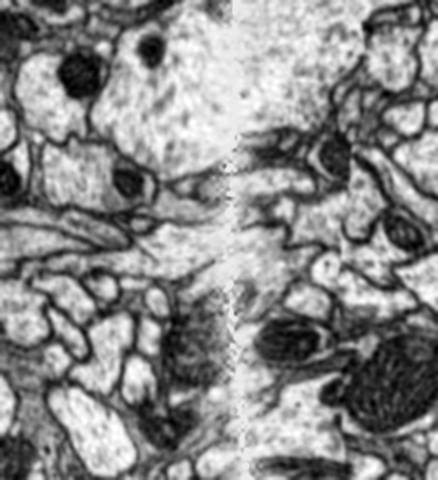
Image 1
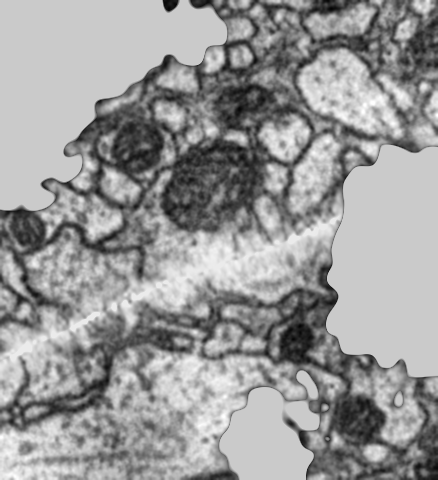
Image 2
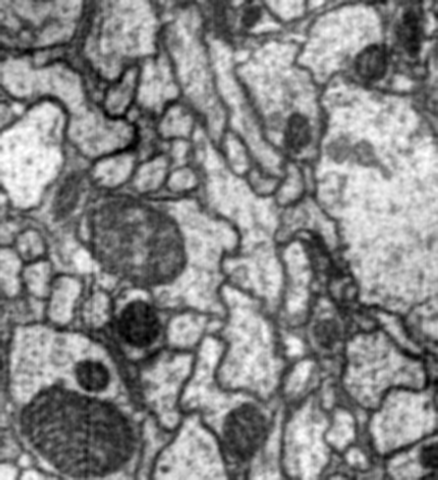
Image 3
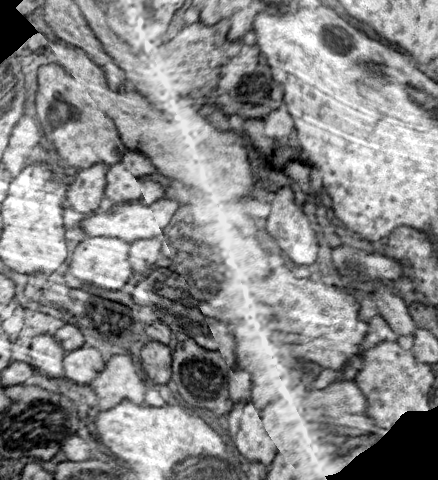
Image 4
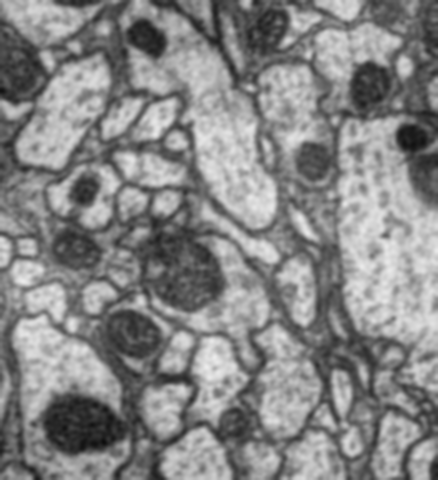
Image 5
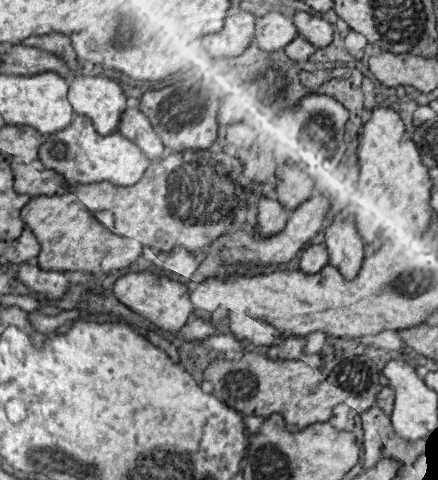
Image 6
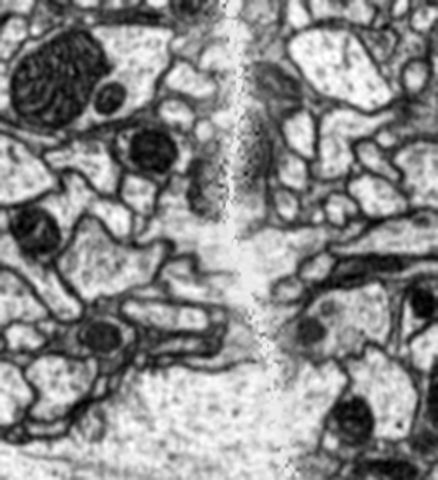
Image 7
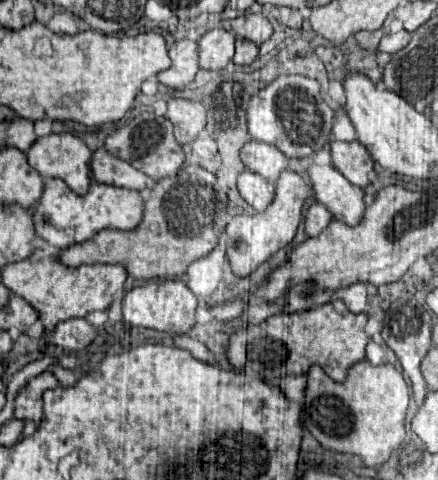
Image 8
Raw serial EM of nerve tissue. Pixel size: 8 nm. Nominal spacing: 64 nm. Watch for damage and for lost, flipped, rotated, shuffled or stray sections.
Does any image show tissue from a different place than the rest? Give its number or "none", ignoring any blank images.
none

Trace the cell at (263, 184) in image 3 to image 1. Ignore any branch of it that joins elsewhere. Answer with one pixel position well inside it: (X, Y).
(137, 223)

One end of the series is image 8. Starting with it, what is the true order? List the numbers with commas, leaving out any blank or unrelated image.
8, 6, 5, 4, 2, 1, 7, 3

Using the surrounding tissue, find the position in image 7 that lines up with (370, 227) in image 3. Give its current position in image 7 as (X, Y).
(199, 402)

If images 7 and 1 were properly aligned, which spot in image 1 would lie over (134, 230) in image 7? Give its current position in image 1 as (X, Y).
(310, 263)

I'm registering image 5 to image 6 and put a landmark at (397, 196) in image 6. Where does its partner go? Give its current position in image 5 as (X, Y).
(92, 80)

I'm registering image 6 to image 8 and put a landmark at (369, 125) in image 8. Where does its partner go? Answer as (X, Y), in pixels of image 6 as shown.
(376, 170)

